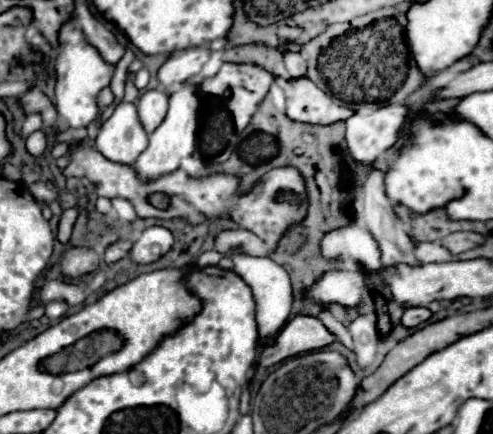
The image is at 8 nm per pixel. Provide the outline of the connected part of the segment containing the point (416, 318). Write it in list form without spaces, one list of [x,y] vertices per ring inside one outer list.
[[[422,306],[420,308],[408,308],[402,316],[402,326],[404,328],[416,328],[422,322],[426,322],[430,316],[432,316],[432,312],[428,308],[422,308]]]

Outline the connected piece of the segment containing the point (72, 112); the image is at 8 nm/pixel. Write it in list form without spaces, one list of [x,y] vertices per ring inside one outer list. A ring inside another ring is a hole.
[[[66,20],[60,26],[58,42],[60,42],[60,50],[54,60],[56,110],[58,110],[60,118],[64,118],[68,122],[70,128],[82,128],[82,126],[88,126],[96,118],[96,114],[98,114],[96,98],[98,98],[100,90],[110,86],[116,66],[106,62],[100,56],[100,52],[86,40],[82,30],[74,28],[74,20]]]

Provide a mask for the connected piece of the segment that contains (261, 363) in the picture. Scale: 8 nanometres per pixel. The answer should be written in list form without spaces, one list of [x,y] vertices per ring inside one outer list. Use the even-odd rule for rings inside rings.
[[[296,316],[278,332],[276,340],[260,352],[256,358],[256,368],[268,368],[286,360],[288,356],[324,348],[334,340],[336,338],[322,326],[318,318]]]

